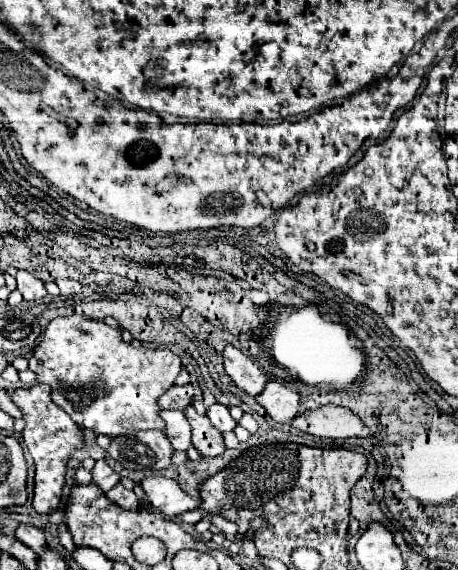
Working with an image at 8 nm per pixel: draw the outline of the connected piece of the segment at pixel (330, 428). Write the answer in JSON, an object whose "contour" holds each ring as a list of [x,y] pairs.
{"contour":[[[322,406],[318,410],[306,410],[298,418],[294,418],[292,426],[300,432],[320,436],[320,438],[366,438],[372,432],[364,426],[364,422],[342,406]]]}

